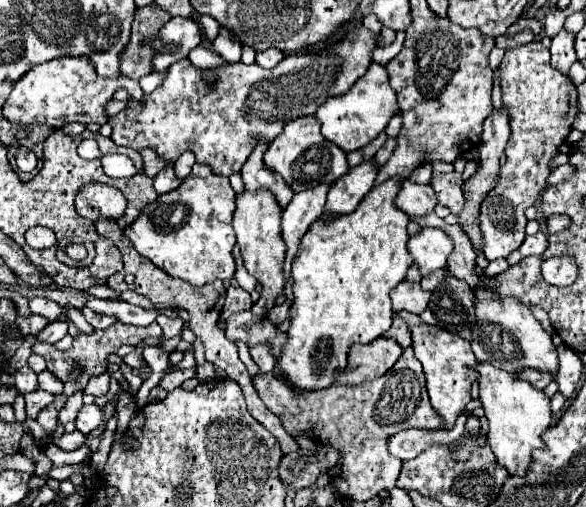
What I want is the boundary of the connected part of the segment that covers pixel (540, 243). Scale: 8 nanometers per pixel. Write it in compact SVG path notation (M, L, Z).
M537 232L535 236L527 236L525 242L507 258L511 264L517 264L521 262L523 258L531 256L531 254L543 254L549 246L549 240L547 240L547 234L545 232Z

